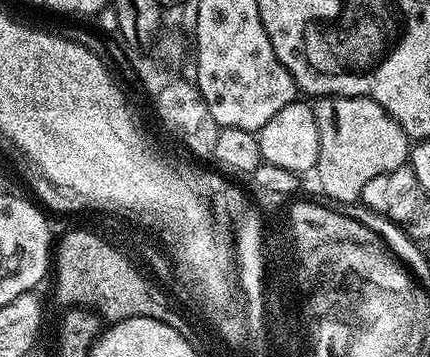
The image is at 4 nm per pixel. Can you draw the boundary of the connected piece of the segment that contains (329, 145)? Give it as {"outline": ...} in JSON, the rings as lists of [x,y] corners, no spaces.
{"outline":[[[322,97],[315,102],[316,122],[318,123],[318,159],[314,177],[320,180],[329,202],[360,201],[362,187],[378,175],[386,175],[402,167],[410,157],[410,139],[402,127],[378,103],[368,97]]]}

